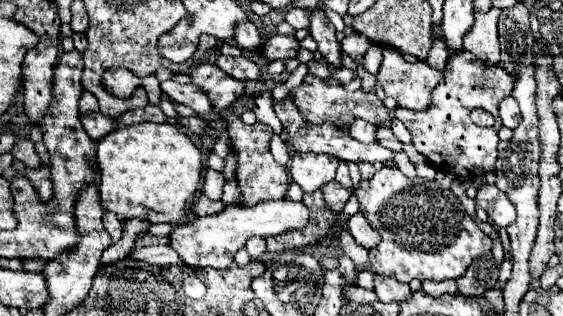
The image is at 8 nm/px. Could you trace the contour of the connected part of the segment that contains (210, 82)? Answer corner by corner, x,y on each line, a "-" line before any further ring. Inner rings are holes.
208,62
194,68
190,72
190,80
208,94
212,110
216,114
224,108
230,108
234,104
234,100
238,100
244,94
242,80
234,80
234,78
226,76
224,72
220,72
220,68
216,68
214,64
208,64

